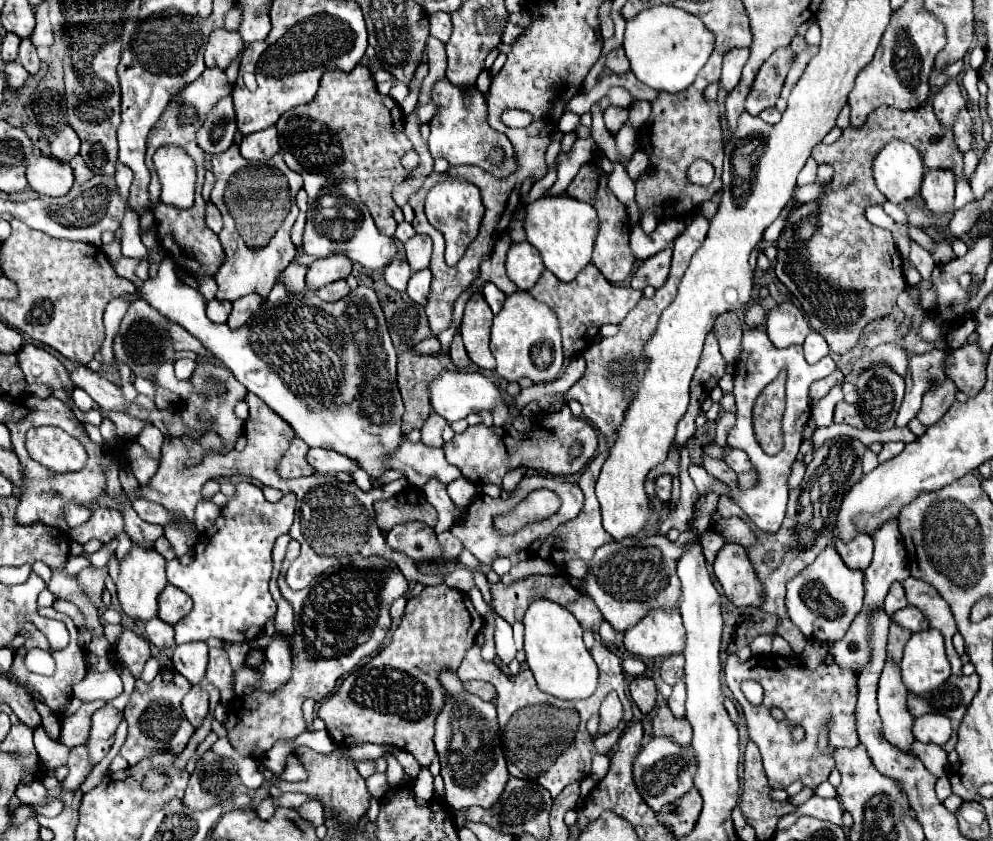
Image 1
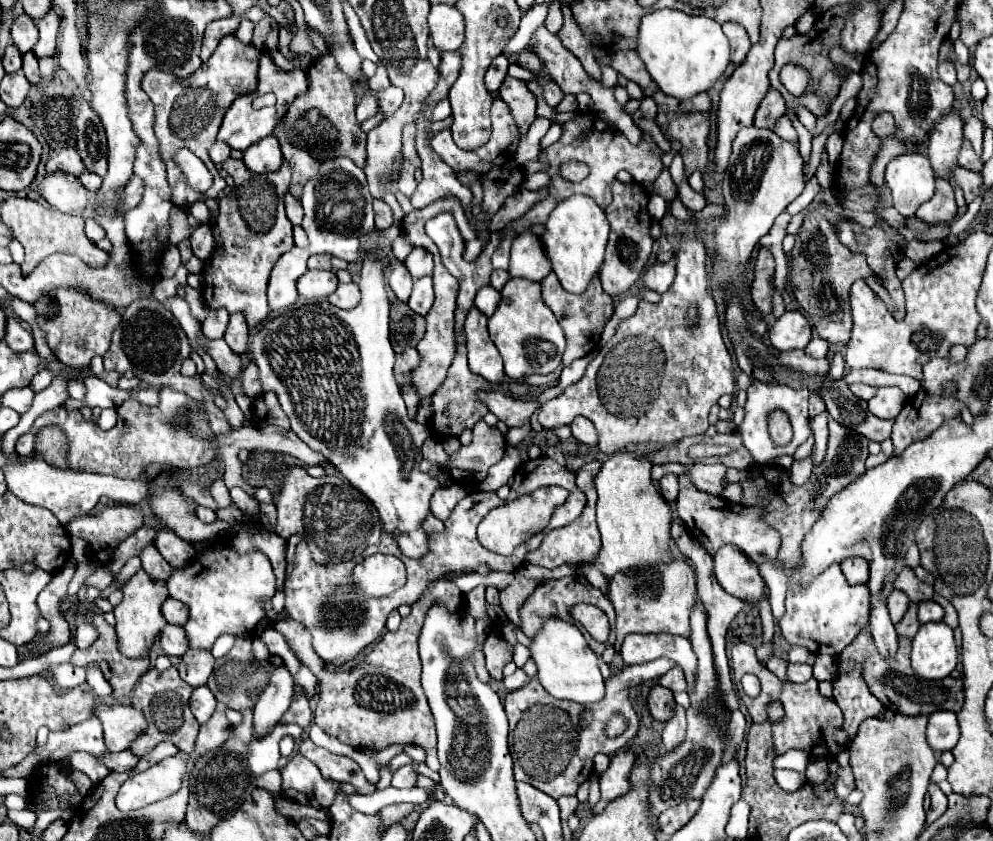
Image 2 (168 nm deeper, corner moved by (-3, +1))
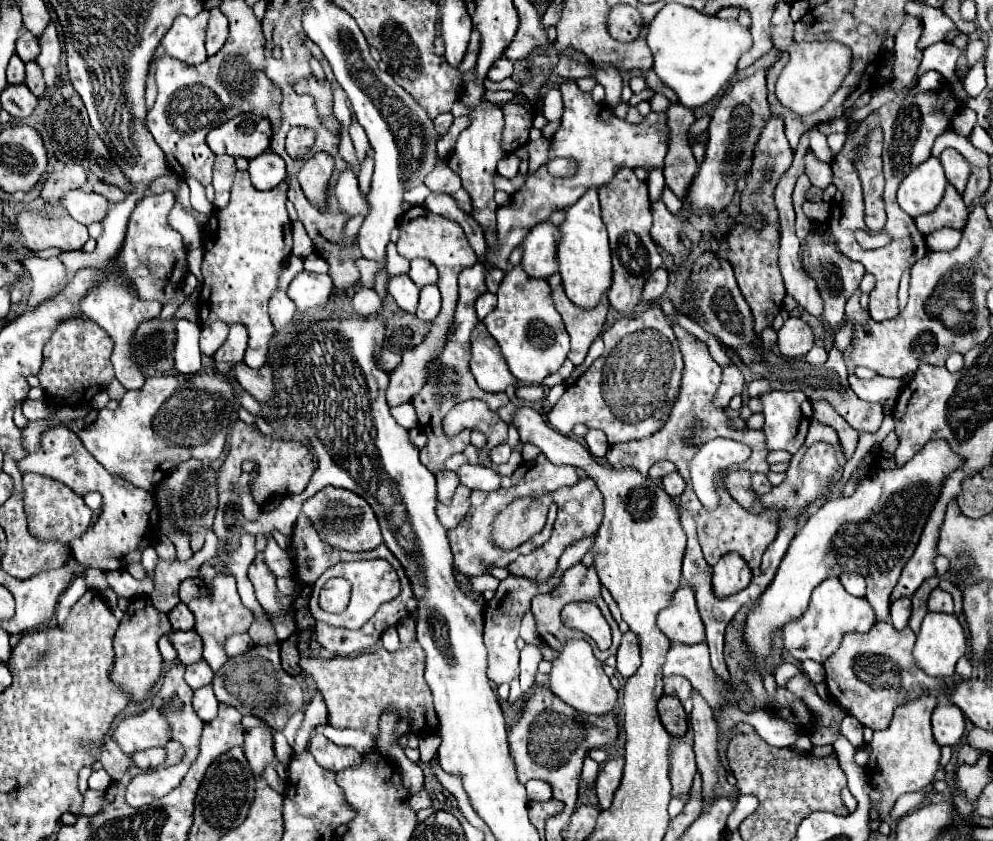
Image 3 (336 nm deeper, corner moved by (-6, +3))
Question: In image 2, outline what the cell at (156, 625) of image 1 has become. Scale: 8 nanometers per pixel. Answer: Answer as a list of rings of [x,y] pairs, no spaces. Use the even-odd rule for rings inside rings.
[[[166,625],[162,629],[162,633],[158,635],[160,639],[160,645],[162,645],[162,651],[166,655],[174,655],[174,657],[182,657],[188,649],[188,641],[186,641],[186,635],[184,635],[184,627],[178,627],[178,625]]]

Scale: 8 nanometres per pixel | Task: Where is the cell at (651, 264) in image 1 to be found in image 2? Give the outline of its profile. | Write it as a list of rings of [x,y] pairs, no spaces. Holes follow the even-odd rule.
[[[654,263],[646,269],[642,275],[642,283],[646,289],[652,289],[656,293],[664,293],[670,289],[674,281],[674,263]]]

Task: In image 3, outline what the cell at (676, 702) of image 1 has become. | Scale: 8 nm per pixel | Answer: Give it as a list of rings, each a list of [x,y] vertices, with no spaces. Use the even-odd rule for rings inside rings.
[[[673,741],[671,753],[671,783],[673,783],[673,797],[685,795],[691,789],[693,775],[695,775],[695,753],[689,741]]]

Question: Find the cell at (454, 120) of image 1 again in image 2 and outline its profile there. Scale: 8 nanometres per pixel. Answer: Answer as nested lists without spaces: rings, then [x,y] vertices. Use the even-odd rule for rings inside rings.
[[[494,99],[492,101],[492,109],[490,109],[490,117],[492,117],[492,135],[488,139],[486,145],[474,149],[474,151],[466,151],[466,149],[458,149],[458,145],[454,145],[454,139],[452,139],[452,131],[450,129],[444,129],[440,133],[434,135],[434,139],[430,141],[432,149],[442,157],[442,161],[446,161],[454,173],[464,173],[464,171],[474,171],[478,175],[490,171],[490,167],[494,165],[504,165],[508,161],[508,147],[512,145],[514,139],[518,139],[518,131],[516,131],[516,125],[514,125],[514,119],[510,115],[510,109],[502,103],[502,99]]]

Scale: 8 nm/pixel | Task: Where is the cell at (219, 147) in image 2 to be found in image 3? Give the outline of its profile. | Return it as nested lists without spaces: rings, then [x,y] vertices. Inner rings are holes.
[[[219,155],[213,171],[213,187],[215,187],[215,209],[225,207],[229,203],[229,193],[235,175],[235,159],[229,155]]]

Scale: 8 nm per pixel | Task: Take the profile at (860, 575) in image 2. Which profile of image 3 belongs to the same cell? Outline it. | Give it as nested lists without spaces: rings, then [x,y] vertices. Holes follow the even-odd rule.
[[[845,573],[839,577],[841,585],[845,587],[847,593],[855,595],[855,597],[865,597],[865,579],[857,573]]]

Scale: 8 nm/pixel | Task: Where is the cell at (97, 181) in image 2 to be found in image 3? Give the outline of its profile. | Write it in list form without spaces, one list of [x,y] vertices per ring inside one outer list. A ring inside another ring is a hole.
[[[91,179],[91,181],[93,181],[93,191],[99,193],[99,195],[103,195],[107,201],[111,201],[111,203],[119,203],[121,199],[125,199],[125,193],[123,193],[119,187],[107,185],[107,183],[99,181],[99,179]]]

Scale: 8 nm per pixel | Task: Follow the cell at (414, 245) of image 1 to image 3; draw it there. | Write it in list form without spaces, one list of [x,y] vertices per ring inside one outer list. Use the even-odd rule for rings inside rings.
[[[415,259],[415,261],[411,261],[409,277],[413,279],[413,283],[417,287],[435,285],[437,283],[437,269],[427,259]]]

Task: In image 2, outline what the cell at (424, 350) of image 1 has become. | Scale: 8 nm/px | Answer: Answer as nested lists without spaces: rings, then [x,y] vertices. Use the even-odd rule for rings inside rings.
[[[408,347],[404,353],[400,353],[396,357],[396,365],[394,365],[394,373],[404,373],[404,371],[414,371],[418,367],[418,361],[422,361],[418,357],[418,349],[416,347]]]

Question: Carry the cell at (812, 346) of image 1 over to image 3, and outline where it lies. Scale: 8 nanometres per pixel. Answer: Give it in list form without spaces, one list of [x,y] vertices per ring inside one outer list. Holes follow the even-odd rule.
[[[817,345],[805,355],[805,361],[811,365],[823,365],[825,359],[827,359],[827,351],[823,347],[817,347]]]

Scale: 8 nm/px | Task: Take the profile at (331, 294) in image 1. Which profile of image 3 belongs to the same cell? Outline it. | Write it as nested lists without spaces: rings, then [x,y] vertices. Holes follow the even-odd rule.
[[[359,289],[353,295],[351,303],[353,303],[355,313],[363,315],[363,317],[369,317],[369,315],[375,315],[375,313],[383,311],[383,299],[373,289]]]

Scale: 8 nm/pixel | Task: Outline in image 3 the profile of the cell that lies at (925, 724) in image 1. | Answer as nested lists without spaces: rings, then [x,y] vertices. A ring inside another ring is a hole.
[[[939,703],[931,715],[933,737],[939,745],[957,745],[965,733],[965,715],[953,703]]]

